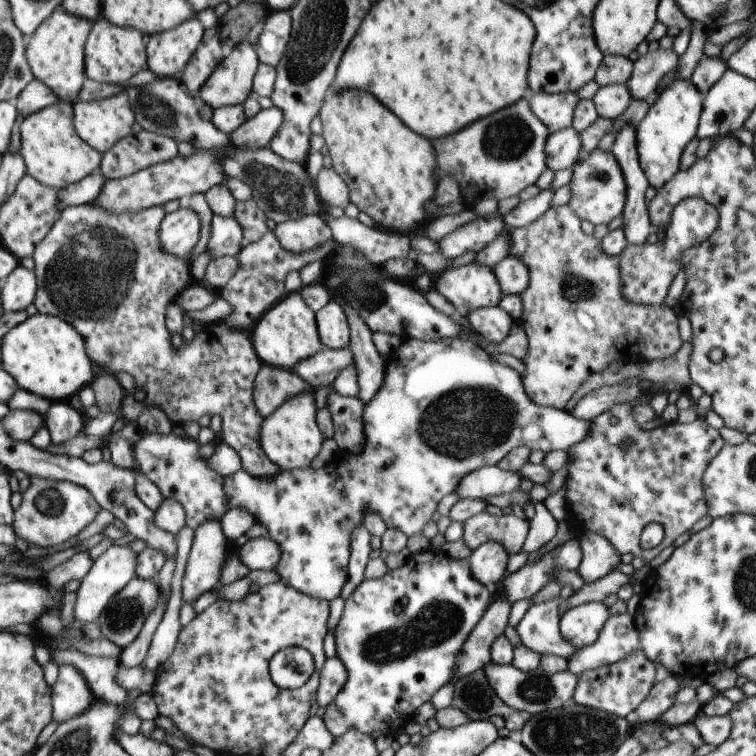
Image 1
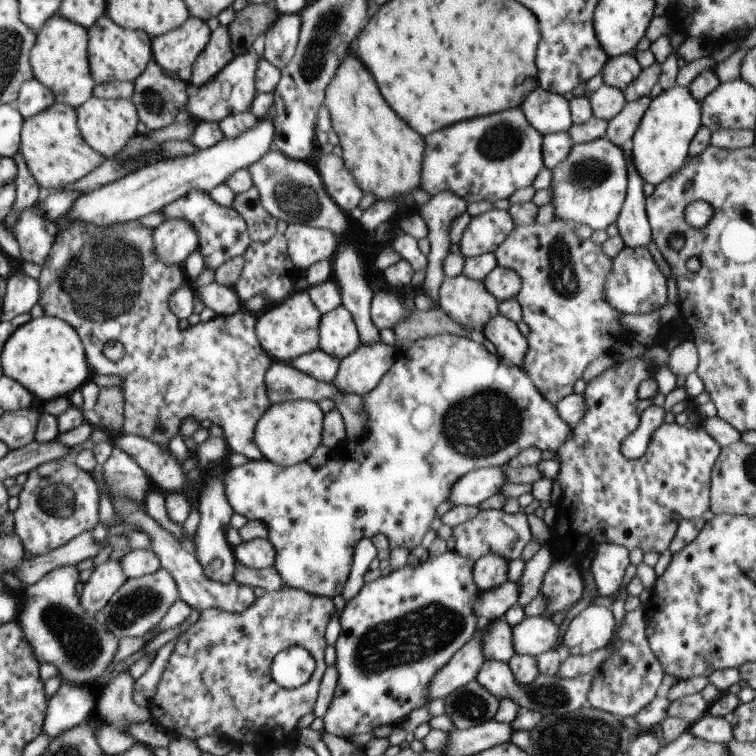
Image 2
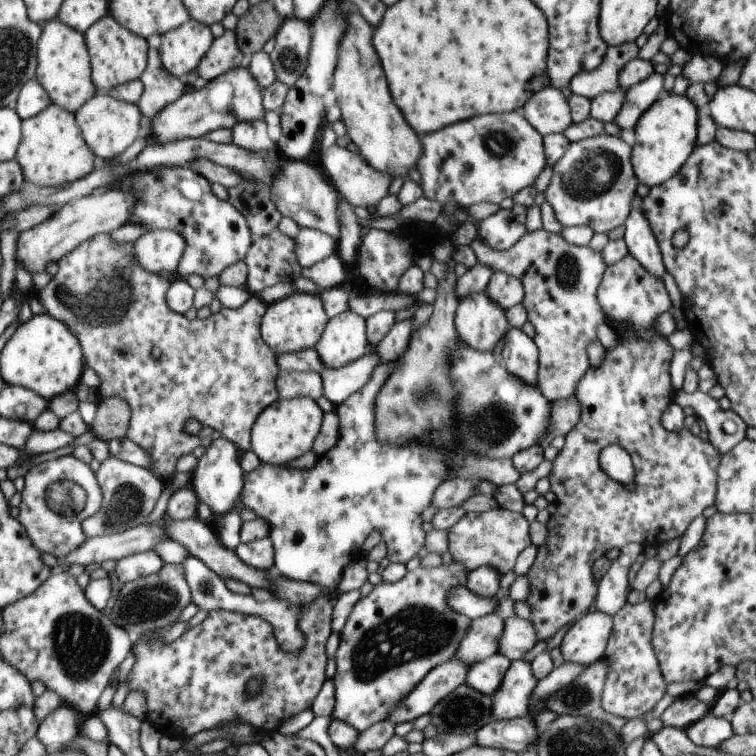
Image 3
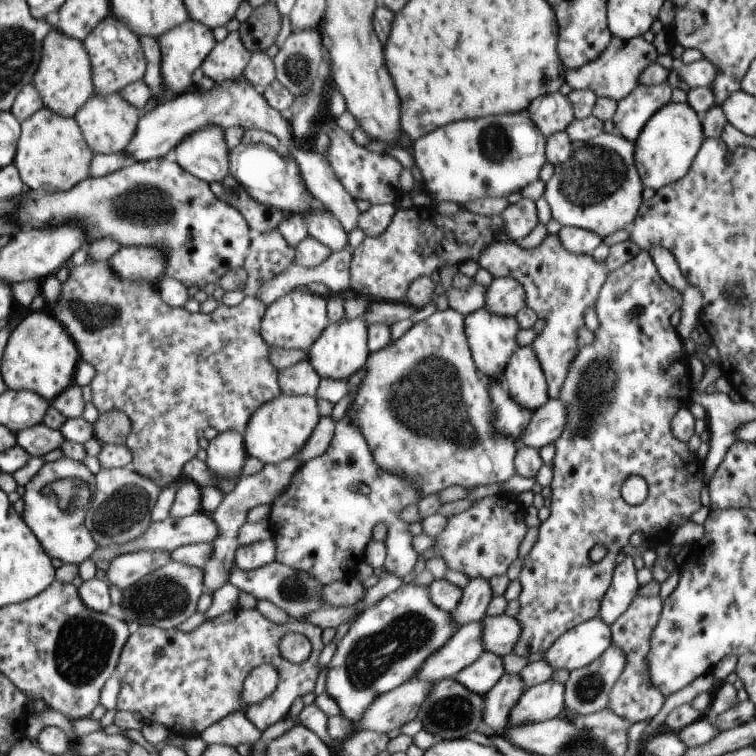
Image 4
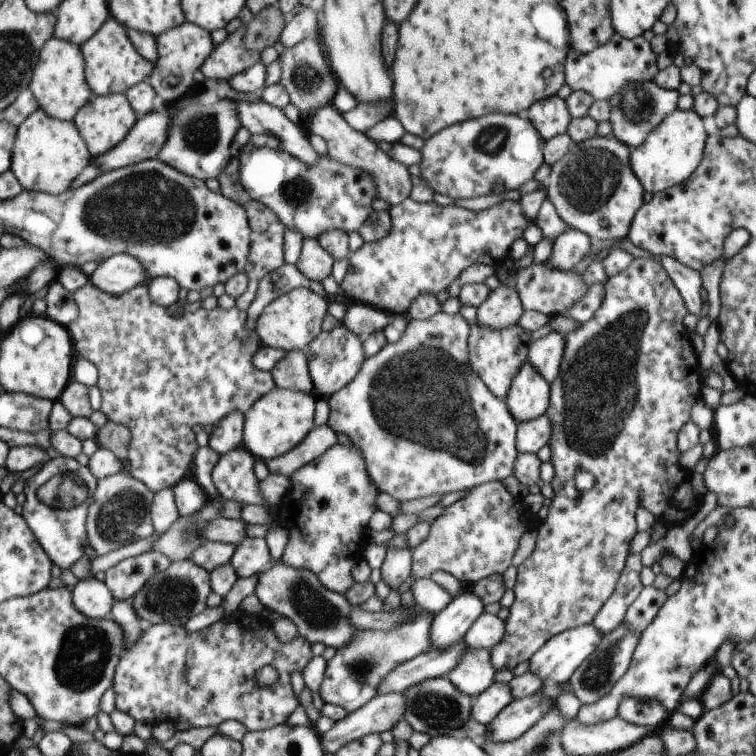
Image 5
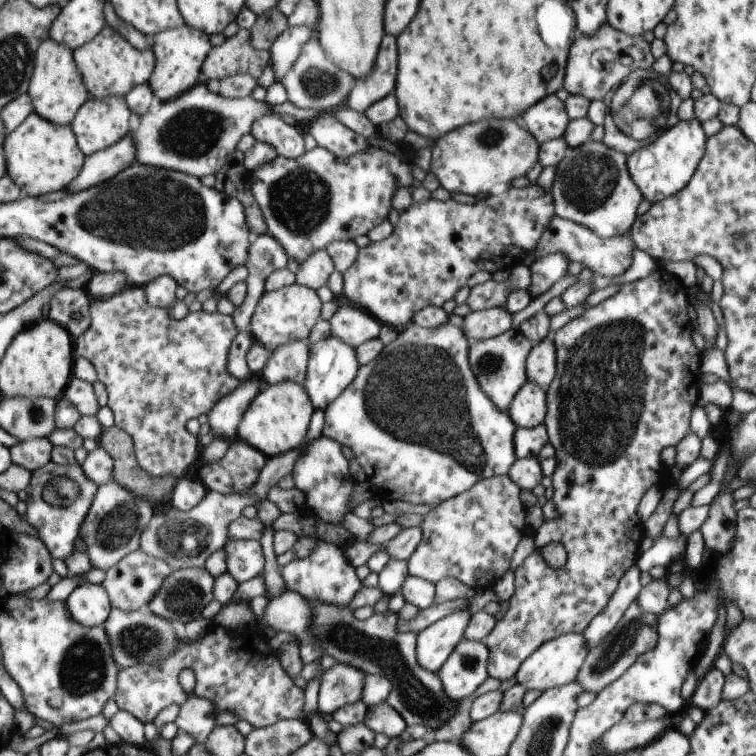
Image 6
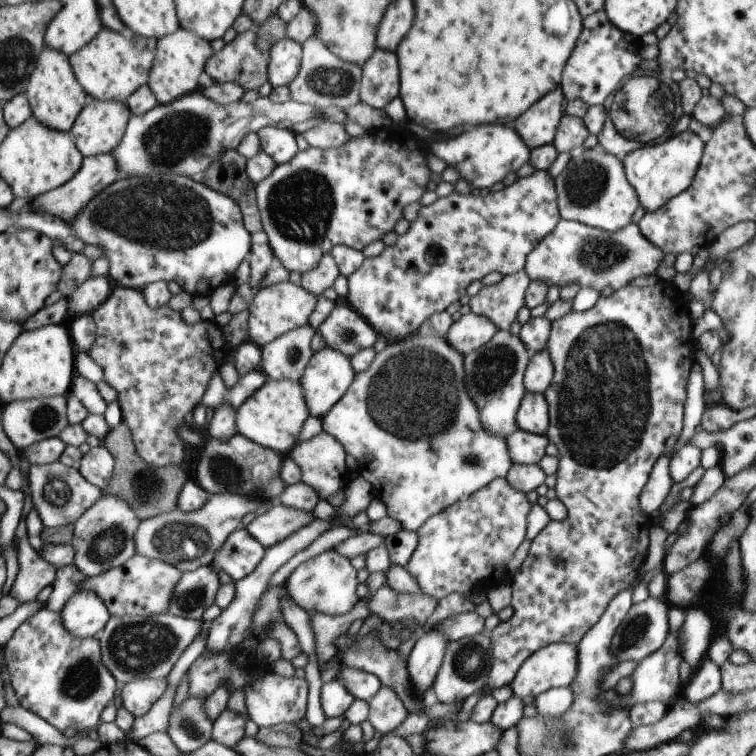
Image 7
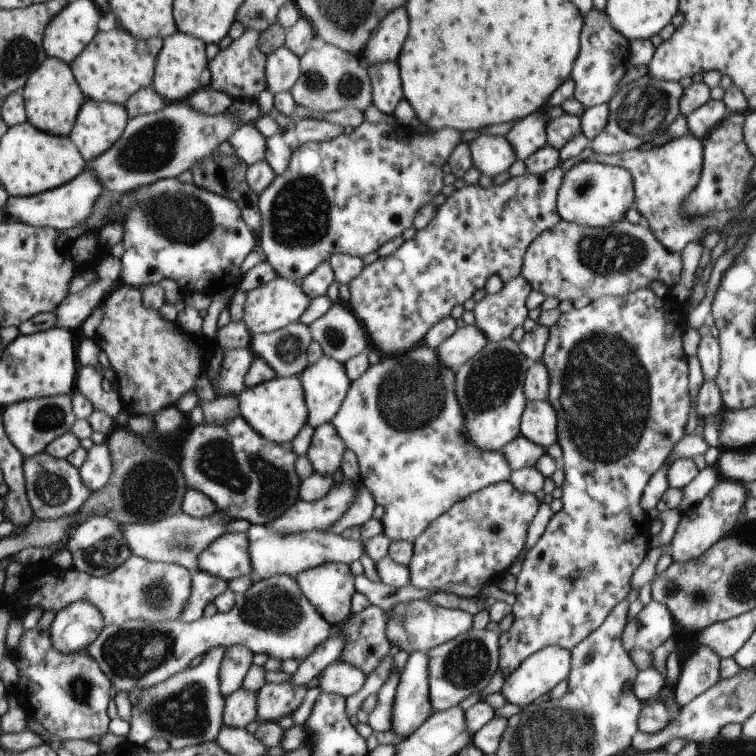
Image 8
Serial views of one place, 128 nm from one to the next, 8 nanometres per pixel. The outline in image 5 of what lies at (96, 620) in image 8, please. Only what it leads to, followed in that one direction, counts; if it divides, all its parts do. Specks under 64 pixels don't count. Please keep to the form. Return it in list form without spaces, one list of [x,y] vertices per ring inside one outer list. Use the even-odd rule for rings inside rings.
[[[95,577],[79,580],[72,593],[76,608],[87,617],[109,618],[115,598],[104,581],[98,581]]]

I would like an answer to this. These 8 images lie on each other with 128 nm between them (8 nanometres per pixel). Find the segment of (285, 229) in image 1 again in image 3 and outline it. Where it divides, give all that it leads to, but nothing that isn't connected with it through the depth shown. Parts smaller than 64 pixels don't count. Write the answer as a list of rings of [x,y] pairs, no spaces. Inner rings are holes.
[[[301,227],[301,231],[295,236],[294,242],[296,258],[302,269],[311,267],[338,252],[337,241],[331,236],[306,227]]]

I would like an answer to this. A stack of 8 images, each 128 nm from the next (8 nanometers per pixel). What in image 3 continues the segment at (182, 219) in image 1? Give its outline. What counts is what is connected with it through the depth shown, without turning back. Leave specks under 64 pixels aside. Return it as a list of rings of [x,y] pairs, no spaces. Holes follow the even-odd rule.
[[[176,230],[148,231],[133,242],[133,258],[148,272],[174,277],[187,246]]]

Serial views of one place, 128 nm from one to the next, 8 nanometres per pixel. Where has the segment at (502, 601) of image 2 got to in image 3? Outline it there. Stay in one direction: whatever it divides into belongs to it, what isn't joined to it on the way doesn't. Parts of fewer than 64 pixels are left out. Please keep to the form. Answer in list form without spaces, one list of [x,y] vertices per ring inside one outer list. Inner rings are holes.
[[[458,585],[449,592],[447,602],[450,608],[454,609],[454,612],[467,616],[470,620],[474,620],[475,618],[492,613],[499,601],[500,595],[502,594],[498,593],[496,597],[487,599],[476,596],[464,585]]]

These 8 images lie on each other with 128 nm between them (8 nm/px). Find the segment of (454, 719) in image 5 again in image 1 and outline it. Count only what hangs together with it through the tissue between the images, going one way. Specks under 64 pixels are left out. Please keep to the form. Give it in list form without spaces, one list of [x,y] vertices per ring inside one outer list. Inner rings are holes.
[[[484,669],[457,680],[453,689],[451,706],[465,712],[470,721],[485,721],[493,716],[502,716],[505,718],[505,727],[518,733],[532,716],[529,712],[510,708],[502,702],[489,685]]]

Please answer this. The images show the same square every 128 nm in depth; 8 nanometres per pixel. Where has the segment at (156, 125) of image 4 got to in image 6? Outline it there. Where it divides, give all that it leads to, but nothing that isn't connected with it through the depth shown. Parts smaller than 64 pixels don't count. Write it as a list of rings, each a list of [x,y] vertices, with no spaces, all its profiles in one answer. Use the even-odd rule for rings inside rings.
[[[276,114],[263,116],[254,121],[251,135],[261,143],[269,144],[276,154],[287,159],[304,154],[304,128],[286,124]],[[131,134],[125,136],[120,142],[89,155],[85,159],[81,174],[66,190],[68,194],[79,193],[97,184],[105,183],[114,178],[119,172],[125,171],[135,161],[135,146]]]

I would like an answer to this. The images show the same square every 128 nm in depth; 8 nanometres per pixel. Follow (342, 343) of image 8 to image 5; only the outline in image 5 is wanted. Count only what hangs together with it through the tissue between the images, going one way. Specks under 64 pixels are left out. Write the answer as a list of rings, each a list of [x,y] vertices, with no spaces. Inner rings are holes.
[[[354,303],[346,309],[340,325],[344,325],[363,341],[373,332],[382,331],[390,324],[393,314],[374,308],[373,306]]]

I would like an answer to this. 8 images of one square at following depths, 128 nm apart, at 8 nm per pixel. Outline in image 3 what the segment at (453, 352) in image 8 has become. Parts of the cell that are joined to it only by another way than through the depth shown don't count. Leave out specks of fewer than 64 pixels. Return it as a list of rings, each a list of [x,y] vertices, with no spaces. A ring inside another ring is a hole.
[[[504,271],[493,272],[486,293],[505,311],[522,303],[525,297],[522,281]]]

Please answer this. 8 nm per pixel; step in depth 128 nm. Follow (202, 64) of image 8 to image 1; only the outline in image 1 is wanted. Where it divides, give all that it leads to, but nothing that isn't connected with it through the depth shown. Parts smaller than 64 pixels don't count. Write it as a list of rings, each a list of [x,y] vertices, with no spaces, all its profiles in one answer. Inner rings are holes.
[[[196,16],[172,30],[151,35],[149,40],[150,70],[162,77],[175,77],[182,72],[204,36],[204,26]]]

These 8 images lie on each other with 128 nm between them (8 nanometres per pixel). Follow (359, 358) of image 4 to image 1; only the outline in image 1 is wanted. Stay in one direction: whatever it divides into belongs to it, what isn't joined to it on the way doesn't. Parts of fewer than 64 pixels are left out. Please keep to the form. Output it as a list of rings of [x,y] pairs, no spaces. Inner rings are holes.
[[[337,297],[330,299],[315,312],[317,331],[324,347],[346,349],[349,346],[351,330],[343,306]]]

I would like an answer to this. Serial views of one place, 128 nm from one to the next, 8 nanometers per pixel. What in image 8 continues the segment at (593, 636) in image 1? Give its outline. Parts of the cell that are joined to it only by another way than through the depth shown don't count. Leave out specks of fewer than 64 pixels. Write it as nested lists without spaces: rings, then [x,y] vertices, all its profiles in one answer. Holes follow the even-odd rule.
[[[550,645],[531,654],[520,666],[511,672],[504,681],[501,693],[510,704],[525,707],[540,696],[548,694],[562,680],[567,680],[571,669],[571,651],[560,648],[558,645]]]

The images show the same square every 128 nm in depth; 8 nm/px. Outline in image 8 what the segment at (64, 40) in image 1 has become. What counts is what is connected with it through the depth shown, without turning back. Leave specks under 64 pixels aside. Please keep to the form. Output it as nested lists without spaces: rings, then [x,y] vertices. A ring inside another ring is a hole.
[[[48,57],[41,67],[29,76],[24,86],[23,99],[28,122],[42,132],[59,137],[68,137],[73,131],[80,107],[84,104],[84,94],[73,75],[71,65],[56,57]]]

